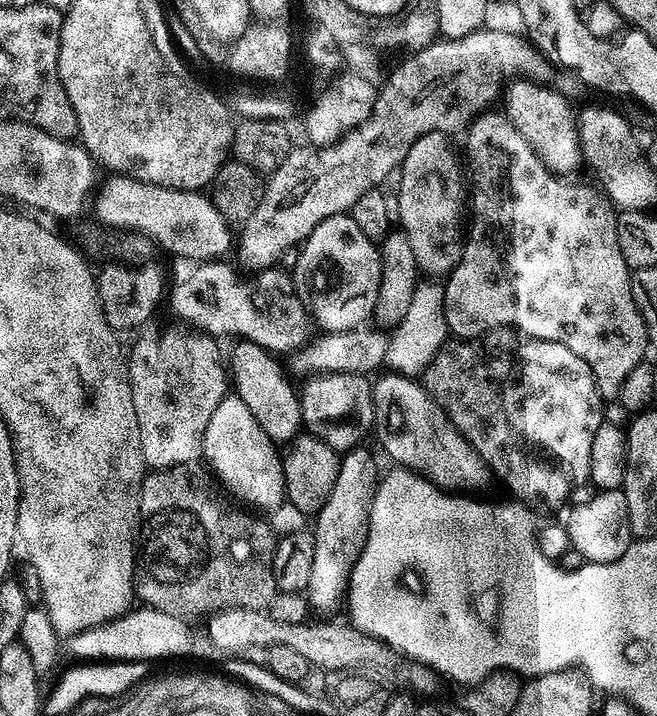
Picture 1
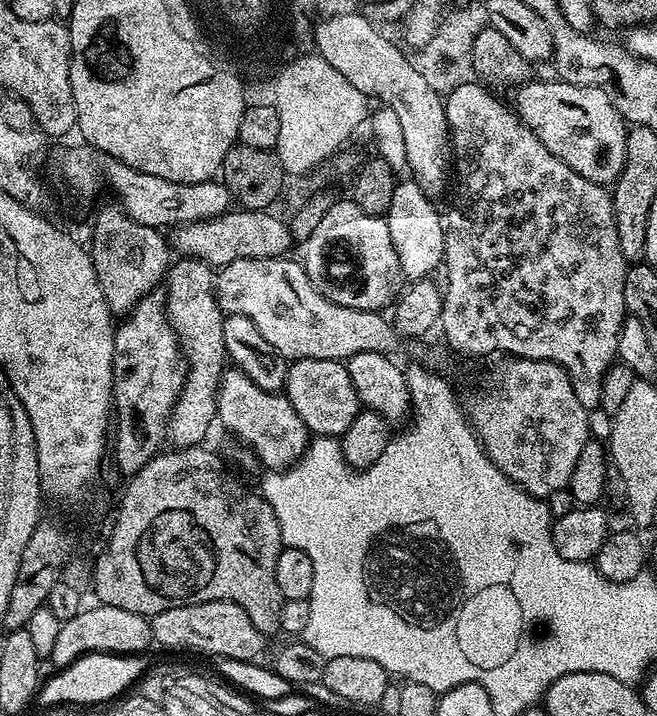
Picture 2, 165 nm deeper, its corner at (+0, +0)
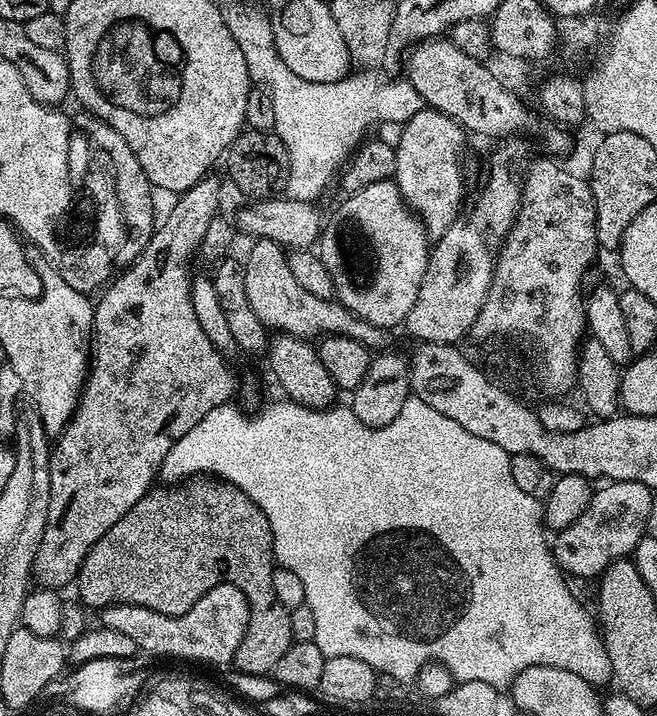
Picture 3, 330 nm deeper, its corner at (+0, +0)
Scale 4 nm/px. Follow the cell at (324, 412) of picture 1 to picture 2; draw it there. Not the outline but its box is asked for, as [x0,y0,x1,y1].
[283,358,362,437]

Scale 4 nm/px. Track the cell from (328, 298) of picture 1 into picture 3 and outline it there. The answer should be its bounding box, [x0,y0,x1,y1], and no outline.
[318,179,430,330]

